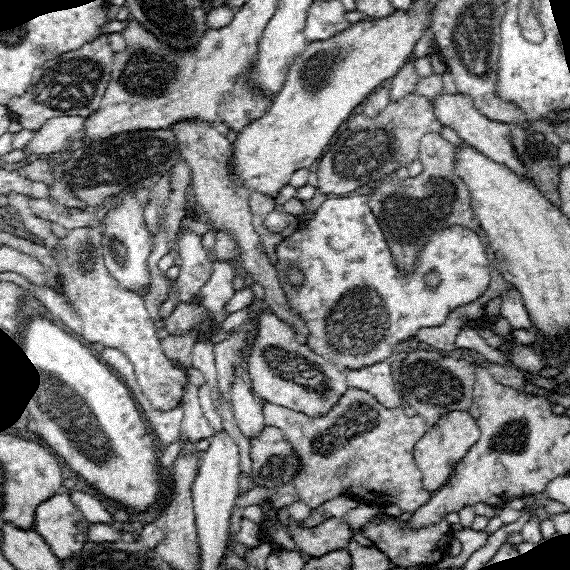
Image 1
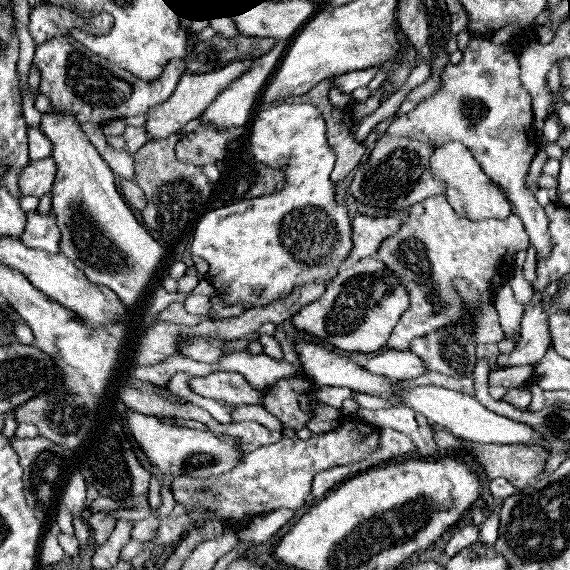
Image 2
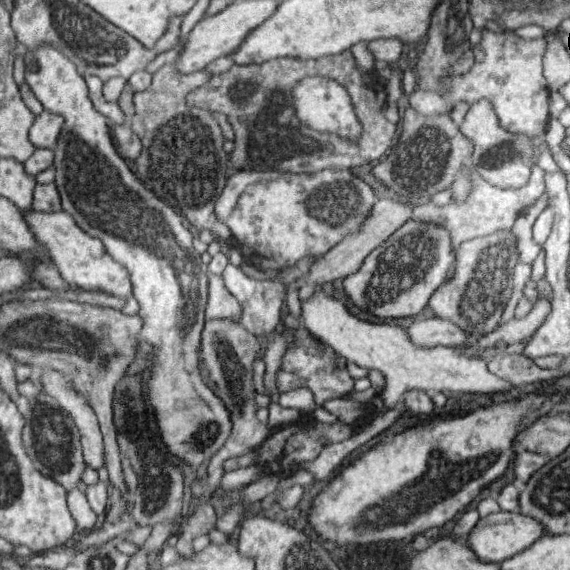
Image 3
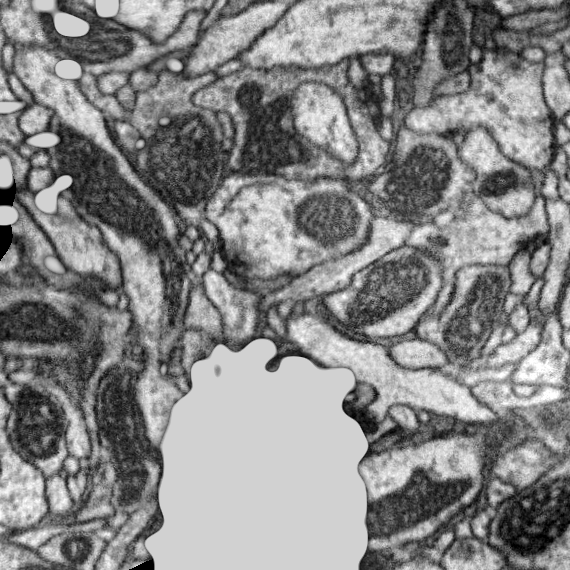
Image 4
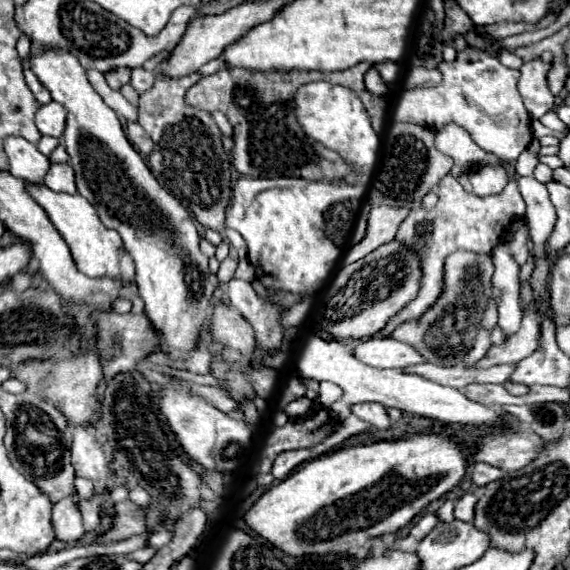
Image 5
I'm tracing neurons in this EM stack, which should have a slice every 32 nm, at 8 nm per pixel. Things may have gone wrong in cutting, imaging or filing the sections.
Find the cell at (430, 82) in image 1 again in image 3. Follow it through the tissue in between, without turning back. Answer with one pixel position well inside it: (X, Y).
(142, 81)

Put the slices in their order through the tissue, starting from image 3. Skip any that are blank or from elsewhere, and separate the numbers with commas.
3, 4, 5, 2, 1

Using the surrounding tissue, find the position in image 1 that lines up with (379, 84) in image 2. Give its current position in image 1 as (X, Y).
(517, 340)

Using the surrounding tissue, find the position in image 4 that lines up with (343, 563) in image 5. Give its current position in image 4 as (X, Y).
(376, 565)

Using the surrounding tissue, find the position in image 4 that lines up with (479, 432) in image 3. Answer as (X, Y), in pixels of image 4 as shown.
(459, 454)

